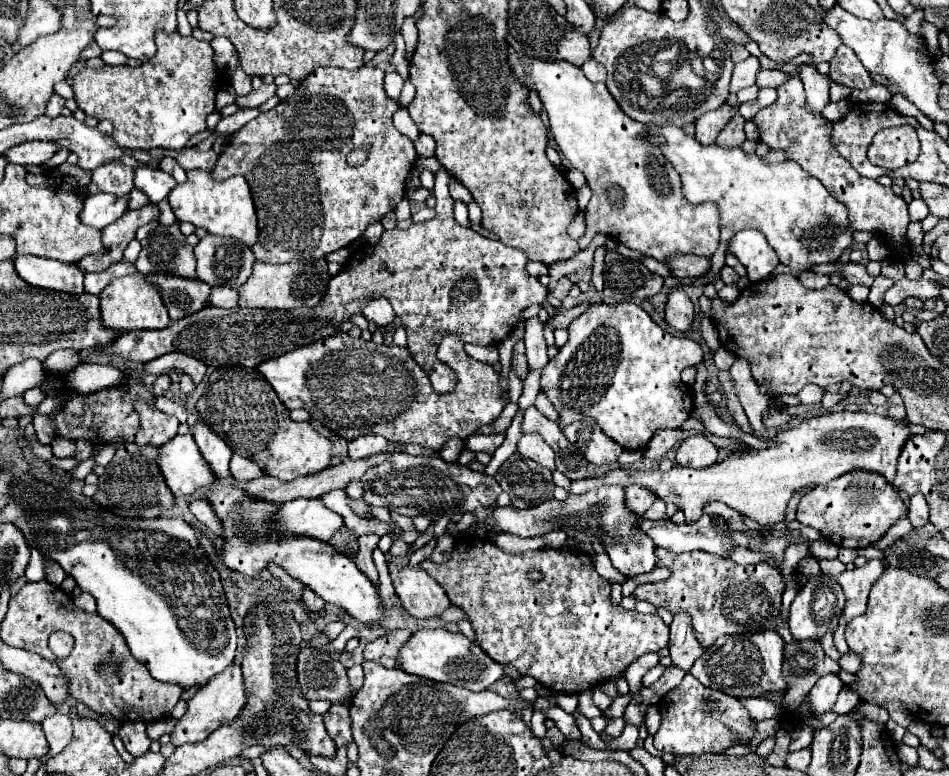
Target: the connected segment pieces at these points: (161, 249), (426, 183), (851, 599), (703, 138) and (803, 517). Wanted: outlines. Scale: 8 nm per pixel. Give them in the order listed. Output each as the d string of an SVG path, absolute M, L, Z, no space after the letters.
M178 224L158 226L142 240L142 252L136 262L140 274L168 274L196 280L194 248L186 242Z
M418 157L416 160L416 170L420 172L420 182L422 182L422 186L428 188L428 190L432 190L432 186L434 186L434 174L422 166L421 157Z
M880 558L868 560L864 566L854 568L854 570L844 570L836 576L832 576L832 580L836 580L844 594L846 594L846 606L842 610L840 616L840 626L834 632L834 644L836 648L846 654L848 652L848 644L844 640L844 626L854 618L866 612L866 602L868 602L868 592L874 586L874 582L878 580L878 576L884 572L884 562Z
M722 104L718 110L710 110L696 120L696 140L702 144L712 144L724 124L738 112L738 106Z
M862 470L848 472L824 486L814 486L800 498L796 508L798 522L816 528L832 544L854 550L872 546L896 520L904 518L906 514L906 506L898 492L880 474Z

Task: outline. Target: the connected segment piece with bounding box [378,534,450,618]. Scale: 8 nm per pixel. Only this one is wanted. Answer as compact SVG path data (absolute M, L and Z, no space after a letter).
M388 534L382 536L378 548L384 552L388 560L390 578L404 608L416 618L434 618L440 612L444 612L450 606L450 600L442 590L442 586L434 578L430 578L428 572L422 570L420 566L394 562L394 556L390 554L390 546L392 546L392 538Z

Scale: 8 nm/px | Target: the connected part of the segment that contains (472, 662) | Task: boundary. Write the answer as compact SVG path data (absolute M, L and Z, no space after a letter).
M444 628L416 630L412 638L402 646L398 664L408 674L416 674L436 682L450 682L454 686L464 686L470 692L488 690L504 674L502 664L494 662L488 654L484 654L478 644L470 642L462 632L450 632Z

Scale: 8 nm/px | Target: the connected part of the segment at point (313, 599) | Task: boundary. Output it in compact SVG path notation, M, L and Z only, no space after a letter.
M304 586L304 590L302 590L302 602L304 602L304 606L306 606L310 612L322 612L324 606L326 606L326 602L324 602L314 590L310 590L310 588L306 588L306 586Z

